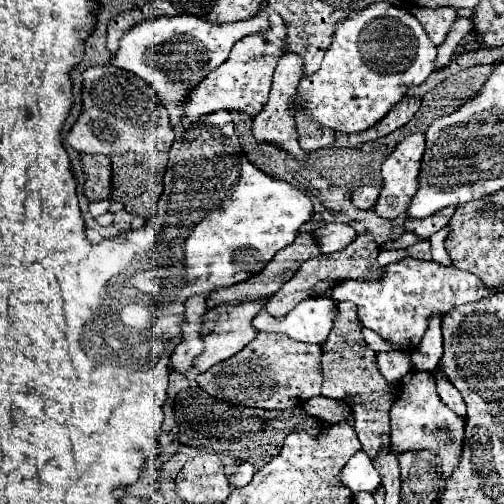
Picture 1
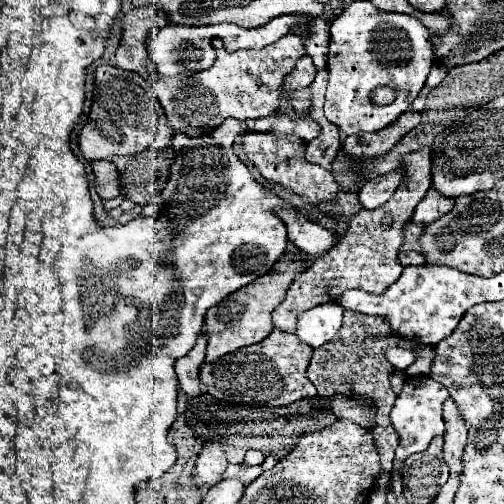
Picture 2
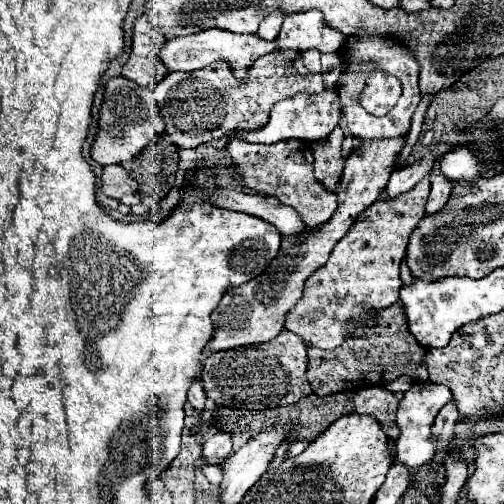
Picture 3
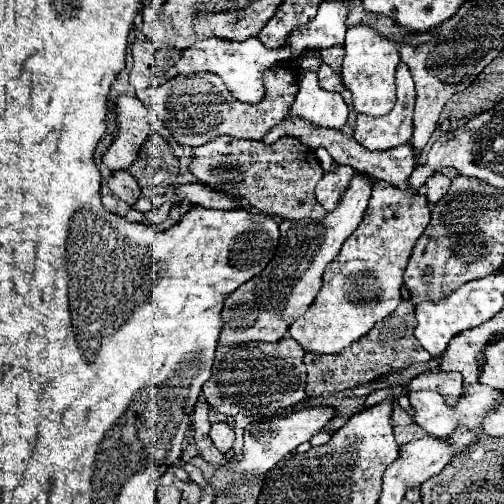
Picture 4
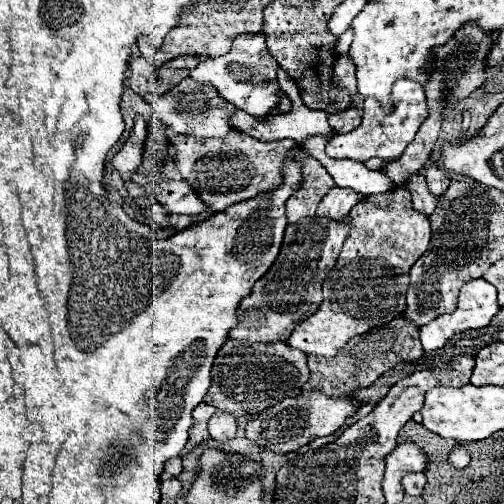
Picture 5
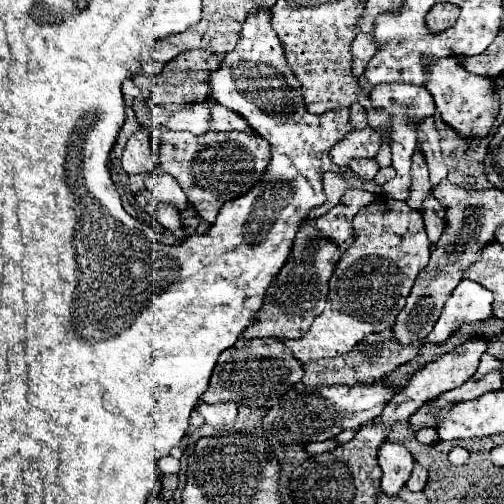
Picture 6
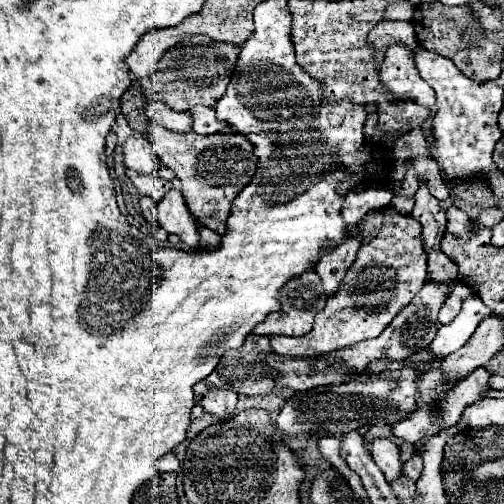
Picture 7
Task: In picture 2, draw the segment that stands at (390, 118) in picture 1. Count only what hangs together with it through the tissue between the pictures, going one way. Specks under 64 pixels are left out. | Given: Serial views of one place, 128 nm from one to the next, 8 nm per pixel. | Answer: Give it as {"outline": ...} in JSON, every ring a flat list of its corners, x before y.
{"outline":[[404,112,404,116,400,116,400,120,396,120,396,124,392,124,392,128,382,128,380,132,364,132,360,136,348,136,344,140,344,150,348,154,358,152,360,156,380,156,384,152,388,152,406,132,410,132,416,124,420,122,420,112]]}

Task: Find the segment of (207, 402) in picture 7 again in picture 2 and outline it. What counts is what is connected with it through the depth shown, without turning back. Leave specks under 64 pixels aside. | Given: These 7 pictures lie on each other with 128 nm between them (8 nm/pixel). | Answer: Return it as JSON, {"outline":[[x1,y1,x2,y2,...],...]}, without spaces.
{"outline":[[208,444,198,454,198,460,192,468,192,486,196,488,210,488,222,480,226,470,226,454,222,452,220,444]]}

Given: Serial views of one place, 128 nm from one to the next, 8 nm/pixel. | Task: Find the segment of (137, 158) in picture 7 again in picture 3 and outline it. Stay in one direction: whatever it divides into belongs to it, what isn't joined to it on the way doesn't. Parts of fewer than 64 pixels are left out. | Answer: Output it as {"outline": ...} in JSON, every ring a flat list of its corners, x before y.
{"outline":[[114,76,104,84,104,102,100,108,98,132,90,150,94,162,106,166,130,160,162,134,164,134,164,120,160,116,160,108,156,108,156,102,152,100,150,86,144,88,124,76]]}

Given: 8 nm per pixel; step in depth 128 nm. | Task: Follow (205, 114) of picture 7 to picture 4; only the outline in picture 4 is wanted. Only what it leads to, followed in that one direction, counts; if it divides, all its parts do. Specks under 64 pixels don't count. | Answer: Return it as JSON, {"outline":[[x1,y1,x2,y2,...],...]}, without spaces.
{"outline":[[284,120,278,126,274,126,266,136,264,142,272,144,276,142,280,136,294,136,298,138,302,144,306,144,308,148,326,148,330,152,330,156,338,162,338,164,350,164,356,172,368,172,368,176,376,178,376,180,384,180,396,188,402,188,406,192,414,192,408,188,408,176,416,166,416,154,412,150,412,144,400,144,400,148,390,148,388,152,368,152,364,146,356,144,354,138,344,136,340,130,330,130,330,128,316,128,304,120]]}

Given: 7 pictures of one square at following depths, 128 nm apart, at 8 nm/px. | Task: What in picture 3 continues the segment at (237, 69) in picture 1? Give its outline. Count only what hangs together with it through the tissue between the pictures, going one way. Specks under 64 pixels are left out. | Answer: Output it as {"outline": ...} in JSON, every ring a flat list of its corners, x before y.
{"outline":[[280,50,280,52,270,52,270,54,260,56,260,60,256,60,252,64,252,68,248,68,248,80,236,80,234,72,232,72,232,68,228,68,226,60,216,60,210,66,194,70,194,72,170,72,164,80,160,80,154,86,154,100,160,106,160,112,162,112,162,118,166,122,166,132,168,132,170,140,174,144,178,144,180,148,196,148,204,142,224,138,234,130,258,130,268,122,270,108,278,100,296,96,298,92,320,94,322,90,324,90,322,76,318,74,318,78,316,78,314,74,310,74,304,68,300,52]]}

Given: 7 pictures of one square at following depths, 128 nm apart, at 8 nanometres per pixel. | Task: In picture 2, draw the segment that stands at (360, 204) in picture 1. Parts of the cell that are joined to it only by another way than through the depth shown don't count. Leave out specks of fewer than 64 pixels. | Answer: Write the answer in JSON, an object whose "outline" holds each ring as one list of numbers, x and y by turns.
{"outline":[[394,170,390,174,384,174,384,176,378,176,378,178,372,178,372,180,364,182,364,186,358,192,360,204,364,208,382,206,386,200,390,200,390,196,394,194,394,190,402,182,402,178,404,178,404,174,400,170]]}

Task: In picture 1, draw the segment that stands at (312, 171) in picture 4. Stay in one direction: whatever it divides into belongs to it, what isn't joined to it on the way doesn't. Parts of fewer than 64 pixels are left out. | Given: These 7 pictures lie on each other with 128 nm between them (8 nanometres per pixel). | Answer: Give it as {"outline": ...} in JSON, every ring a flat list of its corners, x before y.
{"outline":[[286,54,278,60,276,72,274,72,274,80,272,80,272,90,270,90,270,98,266,102,266,106,262,108,260,114,254,116,254,126,252,132,256,136,258,142,274,142,280,148,288,150,290,154,294,154,296,158,304,158,304,150,298,144,298,134,296,134,296,126,294,126,294,94,296,94,296,86,302,78,302,60,296,54]]}

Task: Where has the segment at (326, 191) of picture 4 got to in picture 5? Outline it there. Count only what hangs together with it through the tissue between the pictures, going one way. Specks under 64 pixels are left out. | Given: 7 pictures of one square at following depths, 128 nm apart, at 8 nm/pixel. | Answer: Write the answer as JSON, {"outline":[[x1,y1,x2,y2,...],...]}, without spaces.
{"outline":[[334,186,332,192,328,192,328,196,324,196,324,200,320,200,316,216,326,216,326,218,342,220,344,216,348,216,350,208,356,202,360,202,360,194,358,192]]}

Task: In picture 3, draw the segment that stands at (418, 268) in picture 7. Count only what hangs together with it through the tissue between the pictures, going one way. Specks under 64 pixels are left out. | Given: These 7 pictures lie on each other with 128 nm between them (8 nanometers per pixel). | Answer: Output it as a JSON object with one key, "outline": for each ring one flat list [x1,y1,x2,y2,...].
{"outline":[[430,174,424,176,424,180,420,180,420,184,416,184,416,188,412,188,412,192,404,192,396,198,379,198,366,212,362,212,354,220,348,234,334,246,328,262,306,280,304,294,298,300,298,304,292,308,292,312,288,312,284,328,302,336,302,340,308,346,316,346,322,350,334,350,348,336,346,320,370,324,372,322,370,314,374,310,380,310,380,308,386,308,386,306,392,306,394,302,398,302,398,290,402,286,400,262,406,256,408,236,412,234,412,230,418,226,420,218,424,216,424,204,426,204,428,192,430,192]]}

